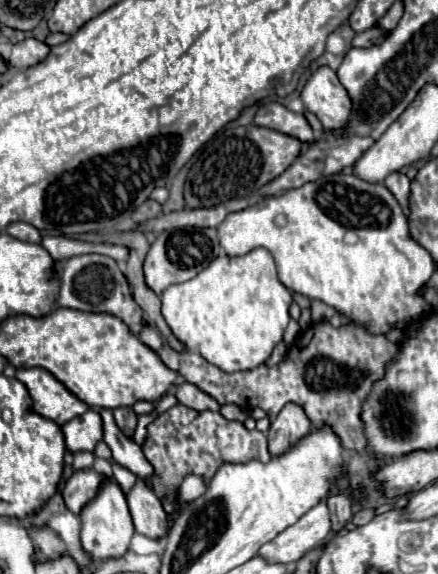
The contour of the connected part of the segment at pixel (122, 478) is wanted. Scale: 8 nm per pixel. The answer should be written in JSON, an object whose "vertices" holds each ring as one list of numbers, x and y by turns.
{"vertices":[[112,461,112,471,114,471,114,481,122,487,124,493,128,493,132,489,132,485,136,483,138,477,134,473,130,473,128,469,124,469,122,465,118,465,116,461]]}

